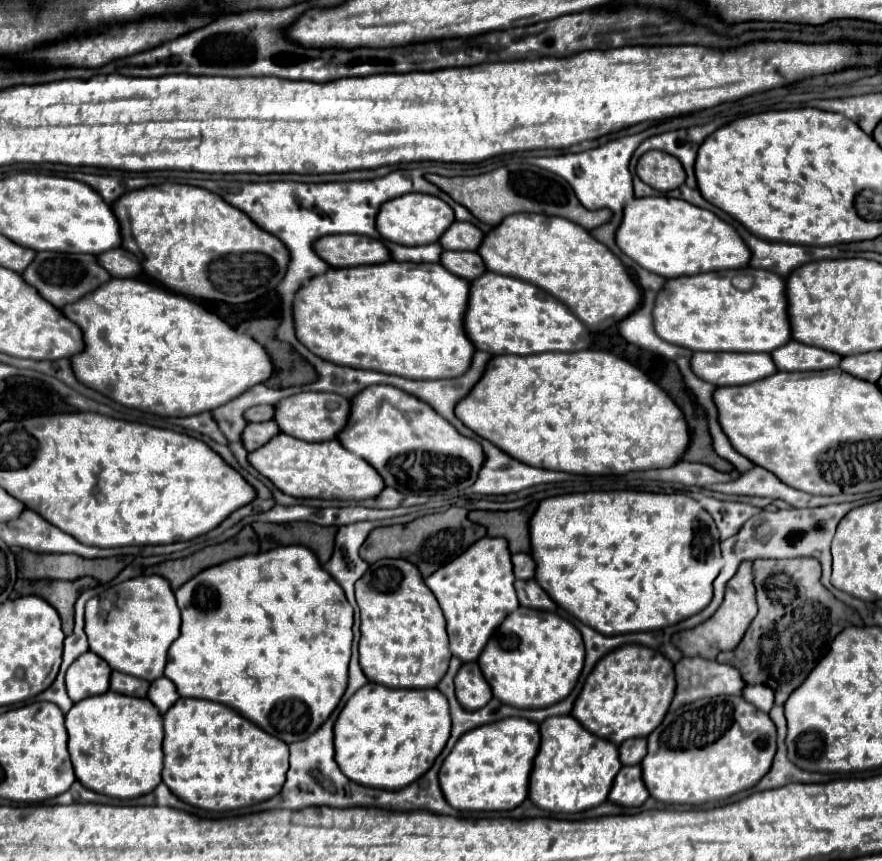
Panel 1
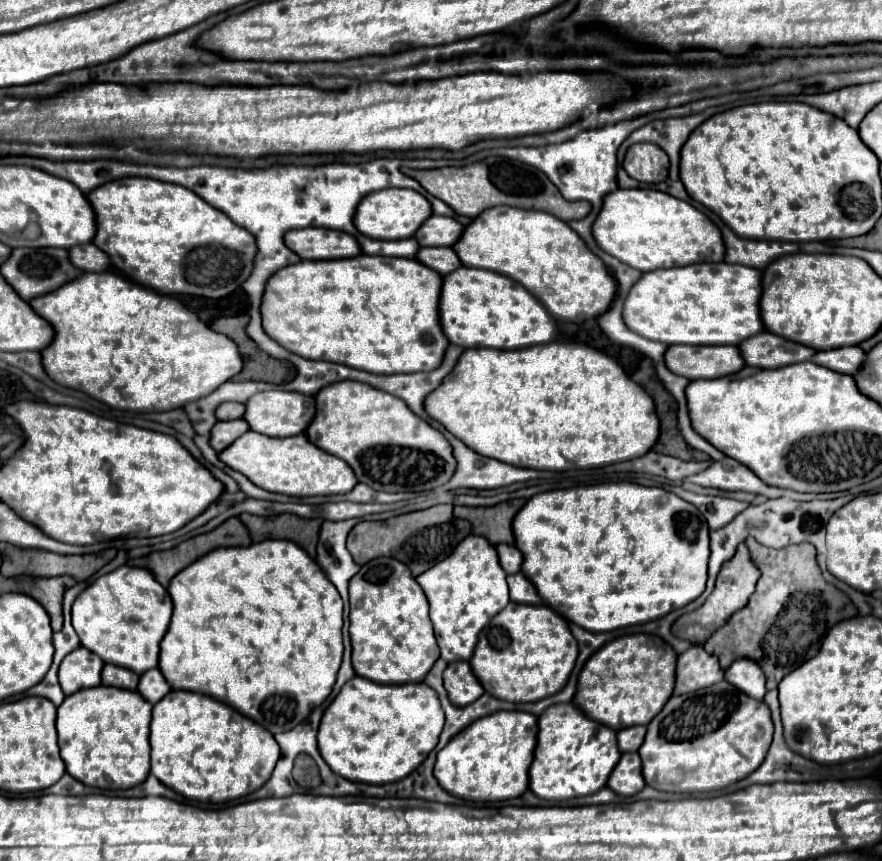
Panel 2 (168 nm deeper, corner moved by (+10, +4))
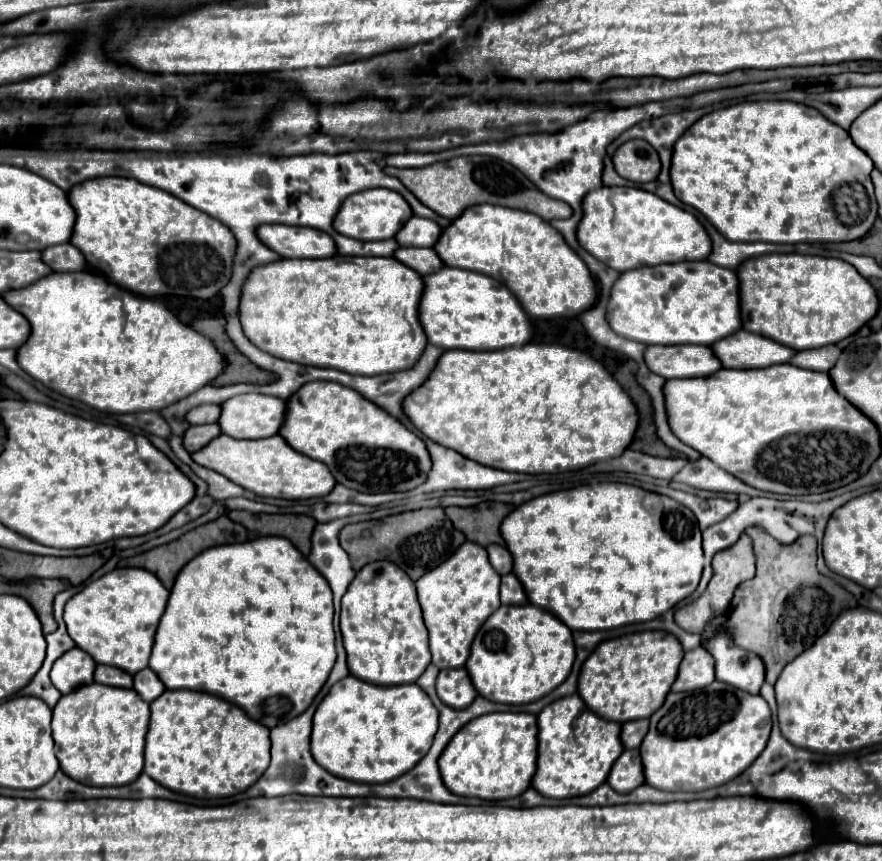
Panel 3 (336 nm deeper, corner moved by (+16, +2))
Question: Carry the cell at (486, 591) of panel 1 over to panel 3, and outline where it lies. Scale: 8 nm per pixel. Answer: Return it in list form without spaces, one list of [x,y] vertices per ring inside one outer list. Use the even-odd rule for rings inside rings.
[[[472,541],[462,543],[450,559],[422,575],[416,581],[416,589],[424,611],[424,623],[430,633],[432,663],[438,669],[464,667],[474,635],[500,607],[500,575],[490,565],[486,549]]]

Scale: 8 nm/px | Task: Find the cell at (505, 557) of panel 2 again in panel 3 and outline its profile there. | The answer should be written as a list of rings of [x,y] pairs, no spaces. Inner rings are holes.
[[[488,545],[486,551],[488,551],[488,557],[490,557],[492,567],[500,575],[512,573],[512,555],[510,555],[510,551],[506,547],[502,547],[502,545]]]

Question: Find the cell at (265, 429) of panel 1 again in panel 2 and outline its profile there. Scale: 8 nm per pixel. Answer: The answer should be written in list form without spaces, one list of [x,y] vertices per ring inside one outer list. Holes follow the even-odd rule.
[[[234,419],[234,421],[218,421],[212,427],[212,435],[210,435],[210,445],[216,451],[226,449],[234,439],[238,439],[242,433],[246,433],[248,427],[242,419]]]

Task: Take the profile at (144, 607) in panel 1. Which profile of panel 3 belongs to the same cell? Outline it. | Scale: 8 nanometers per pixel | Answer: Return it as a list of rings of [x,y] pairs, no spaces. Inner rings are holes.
[[[114,569],[104,577],[86,585],[76,593],[64,607],[64,621],[70,629],[74,643],[92,655],[96,663],[120,667],[134,675],[148,667],[154,635],[164,613],[168,591],[164,585],[146,569]]]

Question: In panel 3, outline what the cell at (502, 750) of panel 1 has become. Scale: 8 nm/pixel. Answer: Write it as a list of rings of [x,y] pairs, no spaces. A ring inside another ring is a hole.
[[[488,713],[472,719],[450,739],[438,759],[444,785],[456,795],[486,801],[524,793],[536,771],[536,735],[538,725],[532,713]]]

